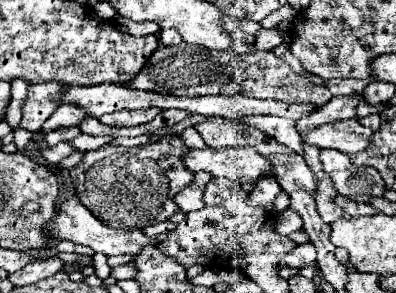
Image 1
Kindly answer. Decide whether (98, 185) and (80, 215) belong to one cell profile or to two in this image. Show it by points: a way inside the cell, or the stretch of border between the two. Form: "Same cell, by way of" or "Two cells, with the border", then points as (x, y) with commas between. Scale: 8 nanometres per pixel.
Two cells, with the border (77, 195), (80, 202), (100, 222), (120, 230), (132, 231), (140, 229), (144, 231)

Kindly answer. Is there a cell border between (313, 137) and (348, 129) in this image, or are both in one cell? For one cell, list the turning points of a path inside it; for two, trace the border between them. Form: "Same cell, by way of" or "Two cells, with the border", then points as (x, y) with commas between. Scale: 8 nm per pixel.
Same cell, by way of (331, 134)

